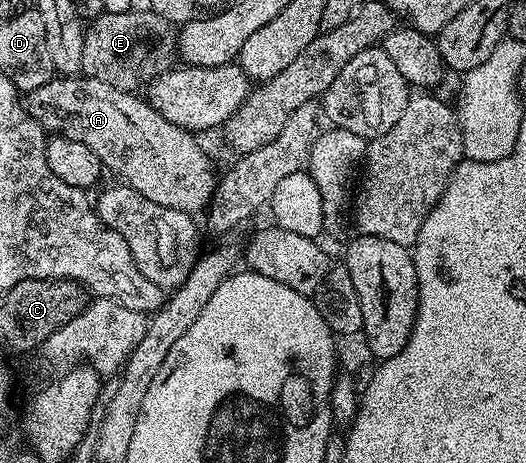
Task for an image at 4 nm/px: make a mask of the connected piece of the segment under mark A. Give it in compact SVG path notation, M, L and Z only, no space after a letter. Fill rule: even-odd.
M55 77L25 96L24 106L47 132L67 135L96 153L107 172L115 171L140 197L168 209L202 213L216 190L214 167L191 132L172 125L145 98L121 91L108 81L85 77Z

